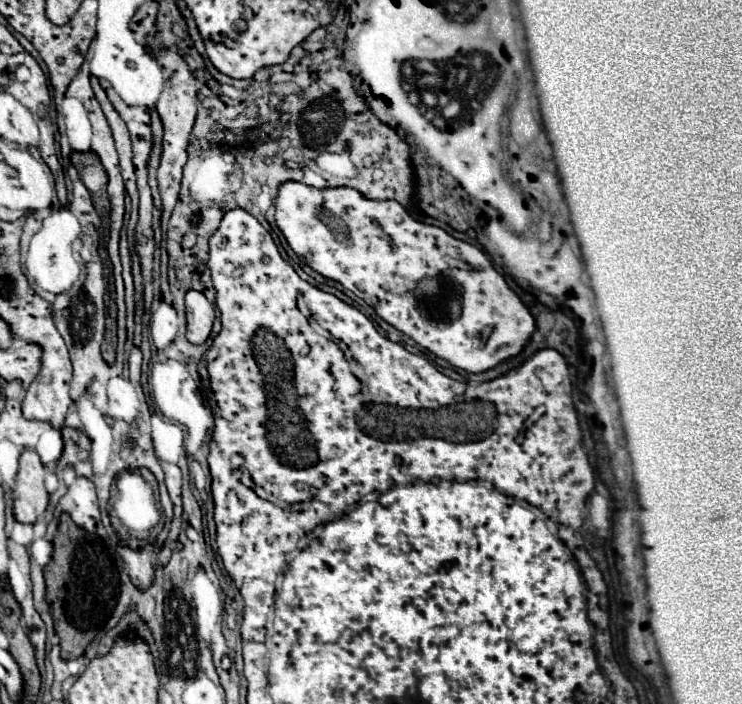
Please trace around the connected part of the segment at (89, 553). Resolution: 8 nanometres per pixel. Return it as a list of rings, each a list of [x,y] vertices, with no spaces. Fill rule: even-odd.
[[[61,513],[59,529],[53,539],[53,557],[45,567],[45,577],[47,577],[47,601],[51,605],[55,631],[61,639],[63,651],[61,657],[77,659],[85,653],[85,647],[93,641],[95,633],[105,627],[107,619],[111,617],[119,601],[117,565],[109,549],[105,547],[103,539],[97,539],[97,535],[89,535],[89,531],[81,531],[81,527],[77,527],[69,519],[69,515]]]

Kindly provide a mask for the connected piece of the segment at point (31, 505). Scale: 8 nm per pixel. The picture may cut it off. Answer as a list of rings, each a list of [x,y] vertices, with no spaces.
[[[23,449],[19,459],[17,485],[13,489],[13,511],[15,519],[21,523],[33,523],[39,515],[45,513],[49,505],[49,493],[45,489],[45,465],[41,463],[37,451]]]

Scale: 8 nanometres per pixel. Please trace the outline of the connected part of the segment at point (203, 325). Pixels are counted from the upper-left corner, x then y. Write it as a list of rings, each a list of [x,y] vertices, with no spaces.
[[[187,291],[185,311],[187,311],[187,339],[191,343],[205,343],[215,321],[215,307],[205,299],[203,293]]]

